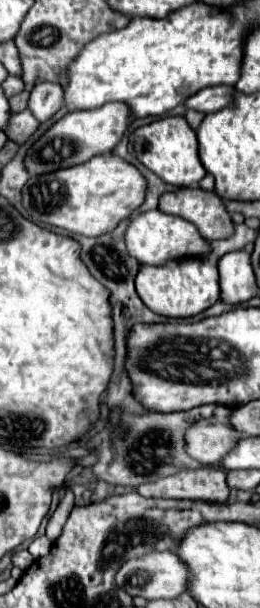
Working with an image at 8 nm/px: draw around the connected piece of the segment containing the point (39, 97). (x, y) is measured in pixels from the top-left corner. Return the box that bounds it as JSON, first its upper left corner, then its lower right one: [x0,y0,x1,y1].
[29,83,63,121]

